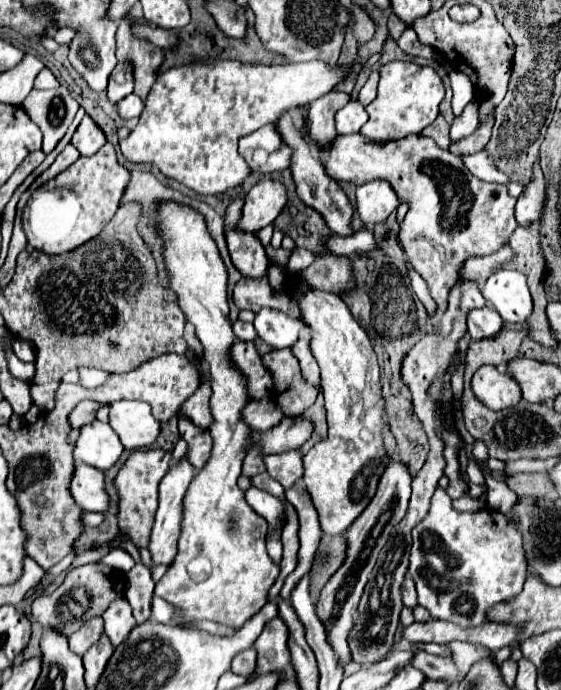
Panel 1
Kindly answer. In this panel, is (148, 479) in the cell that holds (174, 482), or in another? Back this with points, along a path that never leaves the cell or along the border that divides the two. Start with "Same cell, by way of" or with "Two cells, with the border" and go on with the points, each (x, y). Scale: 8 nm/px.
Two cells, with the border (148, 548), (148, 538), (151, 534), (156, 508), (158, 507), (158, 486), (161, 484), (163, 477), (167, 476), (173, 463)

